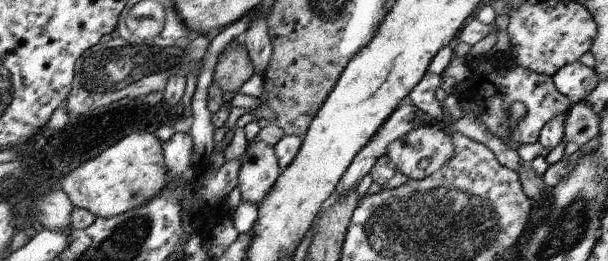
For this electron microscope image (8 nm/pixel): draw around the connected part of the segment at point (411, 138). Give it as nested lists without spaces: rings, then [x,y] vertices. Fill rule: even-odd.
[[[426,121],[423,125],[414,128],[401,138],[394,140],[386,152],[387,156],[395,163],[395,166],[408,178],[425,184],[431,176],[444,167],[454,153],[451,133],[439,126]]]

